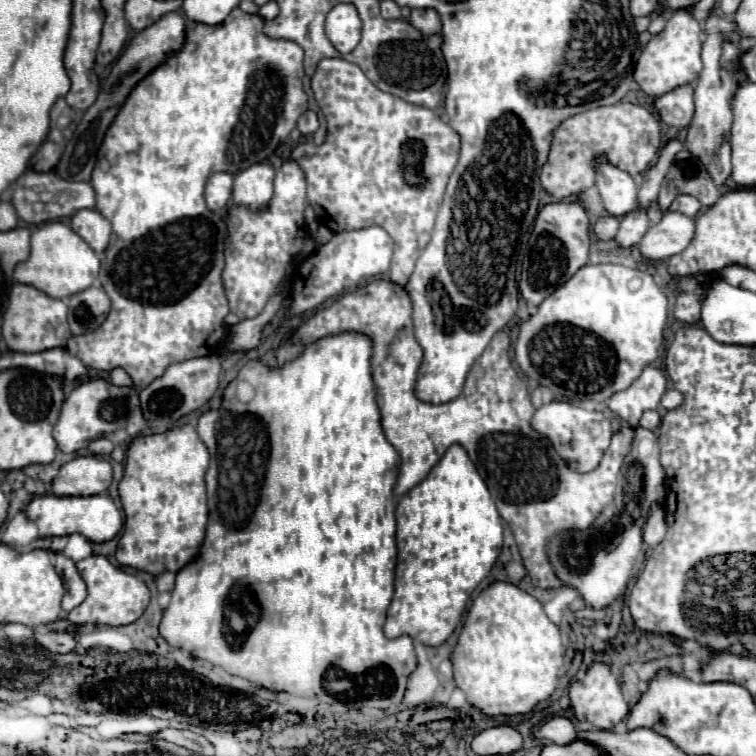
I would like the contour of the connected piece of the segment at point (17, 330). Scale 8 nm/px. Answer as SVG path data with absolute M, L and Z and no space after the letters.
M15 284L9 294L9 308L3 316L3 340L13 352L45 352L49 348L65 348L71 338L67 324L67 306L63 300L53 300L35 288Z

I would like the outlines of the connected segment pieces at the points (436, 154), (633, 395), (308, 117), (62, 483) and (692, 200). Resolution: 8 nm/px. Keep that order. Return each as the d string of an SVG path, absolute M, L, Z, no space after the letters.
M323 58L311 78L311 90L325 114L327 138L321 146L303 142L291 152L291 160L301 166L307 180L307 202L315 210L319 222L331 232L361 230L373 224L387 230L395 244L389 280L405 286L419 256L417 236L433 230L441 196L457 164L459 136L429 108L405 104L405 100L397 100L397 96L375 88L357 64L343 58Z
M647 366L627 390L611 396L609 410L635 428L645 410L655 410L659 406L665 388L667 388L665 374L659 368Z
M307 110L307 112L299 118L297 128L299 128L299 132L301 132L301 134L313 134L313 132L319 128L317 114L315 114L315 112L311 112L311 110Z
M79 456L63 464L53 480L55 496L95 496L111 484L111 464L97 456Z
M679 196L673 204L671 204L673 212L681 212L685 216L697 216L701 210L701 202L695 196Z

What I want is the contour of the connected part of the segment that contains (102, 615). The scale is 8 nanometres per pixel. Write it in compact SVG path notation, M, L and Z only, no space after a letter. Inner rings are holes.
M93 554L85 560L77 562L77 570L81 574L81 578L87 584L87 598L83 600L83 604L79 604L77 608L73 608L67 616L69 622L73 624L107 624L107 626L125 626L125 624L133 624L147 608L149 604L149 588L133 574L113 566L105 556Z

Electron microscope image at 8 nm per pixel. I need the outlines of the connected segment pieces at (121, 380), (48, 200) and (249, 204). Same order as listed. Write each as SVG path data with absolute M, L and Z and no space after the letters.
M115 368L109 376L111 376L111 382L115 386L135 386L133 380L131 380L131 376L125 370L121 370L121 368Z
M27 170L17 178L17 182L13 186L11 204L15 206L15 210L23 222L41 224L41 222L49 222L55 218L73 216L73 212L83 210L83 208L93 208L95 192L89 182L69 182L69 180L59 178L55 172L43 174L43 172Z
M269 164L249 166L247 170L235 174L231 202L253 212L267 208L273 194L273 178L275 170Z

